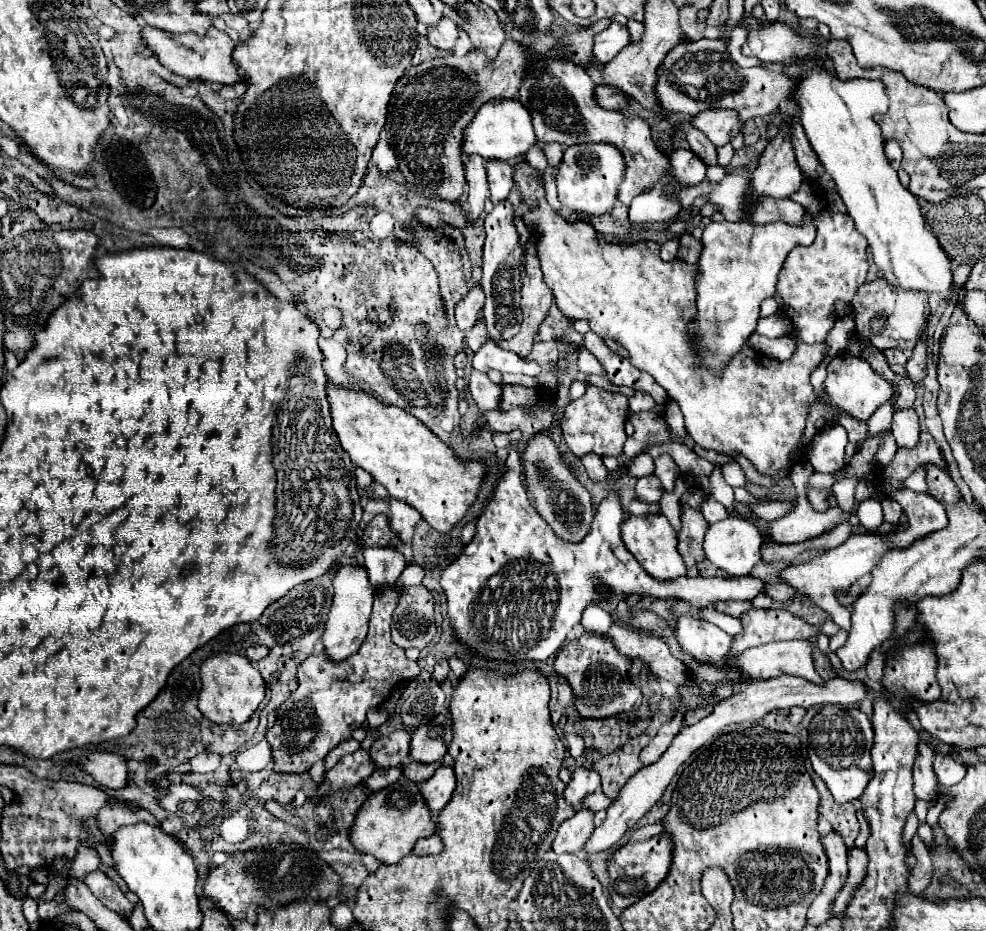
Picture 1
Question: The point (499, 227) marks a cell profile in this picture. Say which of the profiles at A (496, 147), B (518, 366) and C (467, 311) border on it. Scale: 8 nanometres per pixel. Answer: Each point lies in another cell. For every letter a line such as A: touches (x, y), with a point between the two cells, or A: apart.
A: apart
B: touches (493, 340)
C: touches (484, 301)

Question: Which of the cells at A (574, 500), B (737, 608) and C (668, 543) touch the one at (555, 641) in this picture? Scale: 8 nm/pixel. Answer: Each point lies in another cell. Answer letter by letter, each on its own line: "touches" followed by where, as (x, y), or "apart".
A: touches (547, 522)
B: touches (731, 600)
C: touches (639, 562)

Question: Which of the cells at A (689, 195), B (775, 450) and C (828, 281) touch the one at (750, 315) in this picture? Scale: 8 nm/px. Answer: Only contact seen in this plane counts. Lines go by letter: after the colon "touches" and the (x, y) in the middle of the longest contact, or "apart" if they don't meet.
A: touches (731, 221)
B: touches (692, 345)
C: touches (798, 246)

